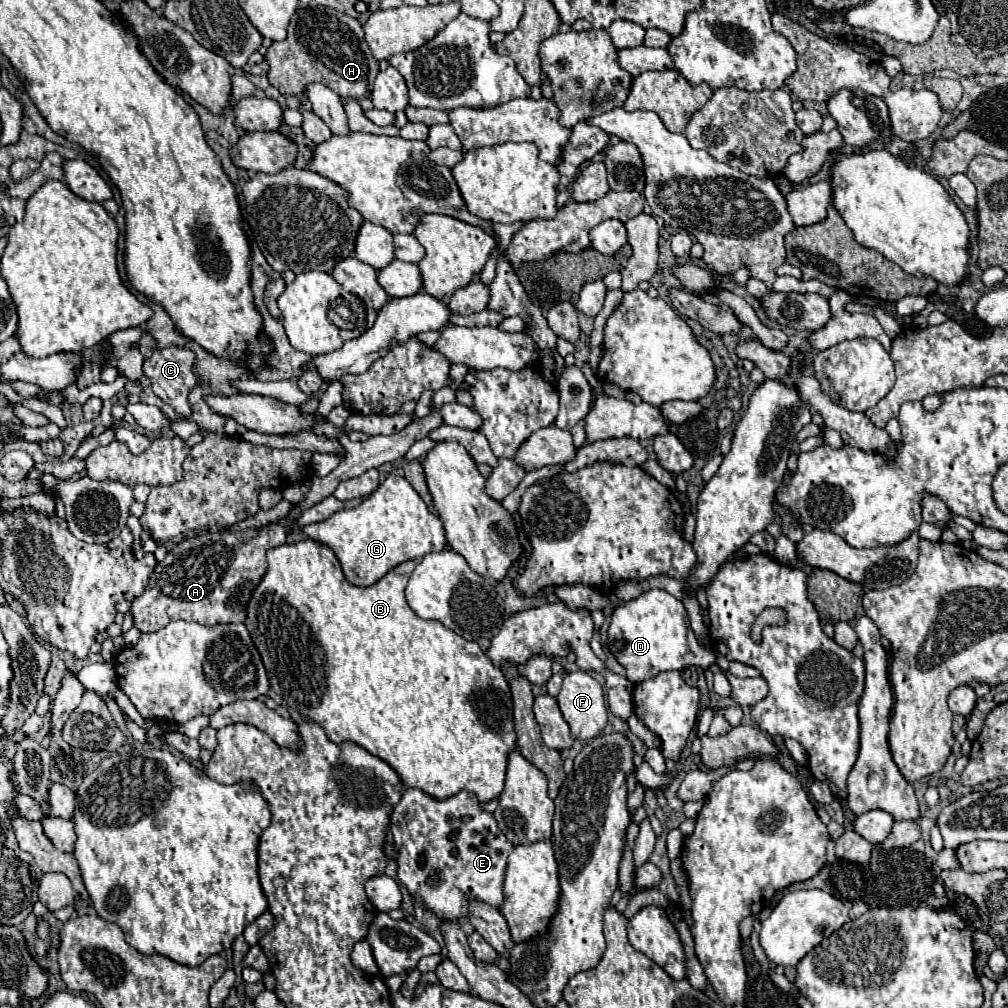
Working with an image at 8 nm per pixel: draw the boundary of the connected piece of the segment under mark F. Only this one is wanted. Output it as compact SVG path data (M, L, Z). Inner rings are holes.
M586 671L564 675L558 705L574 739L588 741L606 727L608 717L602 685Z

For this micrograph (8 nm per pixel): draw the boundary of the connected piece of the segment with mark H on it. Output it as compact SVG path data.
M330 7L298 9L290 21L288 37L268 47L266 61L270 63L270 85L282 95L294 95L298 99L306 95L310 83L322 83L344 99L366 97L380 69L364 41L360 21Z

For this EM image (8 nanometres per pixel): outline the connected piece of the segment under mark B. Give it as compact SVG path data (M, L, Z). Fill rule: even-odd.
M300 539L294 543L272 547L266 553L266 559L268 559L268 571L264 573L258 587L252 591L252 597L246 607L244 625L262 657L272 691L276 691L290 709L298 709L302 717L308 717L320 723L330 741L334 743L342 743L346 739L354 741L366 751L370 751L372 755L378 755L380 759L390 763L390 767L398 771L406 787L422 787L422 791L430 791L430 795L438 795L438 799L446 799L446 795L456 795L458 791L464 791L464 789L470 793L476 793L478 799L482 799L482 803L498 797L504 789L508 751L516 747L512 695L510 695L508 681L504 673L498 667L494 667L490 659L486 659L486 653L474 641L466 641L464 637L456 635L452 629L444 627L440 621L422 619L410 609L410 605L404 599L404 587L408 585L408 577L412 575L416 561L400 563L398 567L388 571L378 583L370 587L356 587L348 583L348 579L344 577L340 561L336 559L334 551L314 539Z

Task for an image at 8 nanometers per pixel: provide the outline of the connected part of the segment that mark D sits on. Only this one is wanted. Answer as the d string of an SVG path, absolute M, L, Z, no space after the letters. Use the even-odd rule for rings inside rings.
M648 589L612 611L608 627L608 649L626 669L626 677L632 683L642 683L662 671L682 669L686 665L702 669L716 665L716 655L708 649L702 649L694 637L682 601L664 589Z

